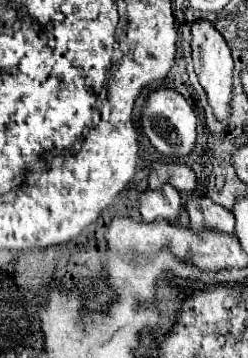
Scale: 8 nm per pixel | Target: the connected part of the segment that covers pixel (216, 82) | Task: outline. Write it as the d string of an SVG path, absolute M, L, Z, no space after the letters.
M198 19L190 25L190 47L192 47L192 61L194 61L194 71L200 79L200 85L204 87L204 91L208 93L210 99L210 107L214 109L216 119L224 121L228 117L228 109L230 109L230 95L232 95L232 55L230 55L230 47L226 45L224 37L216 31L216 27L206 21L206 19Z

